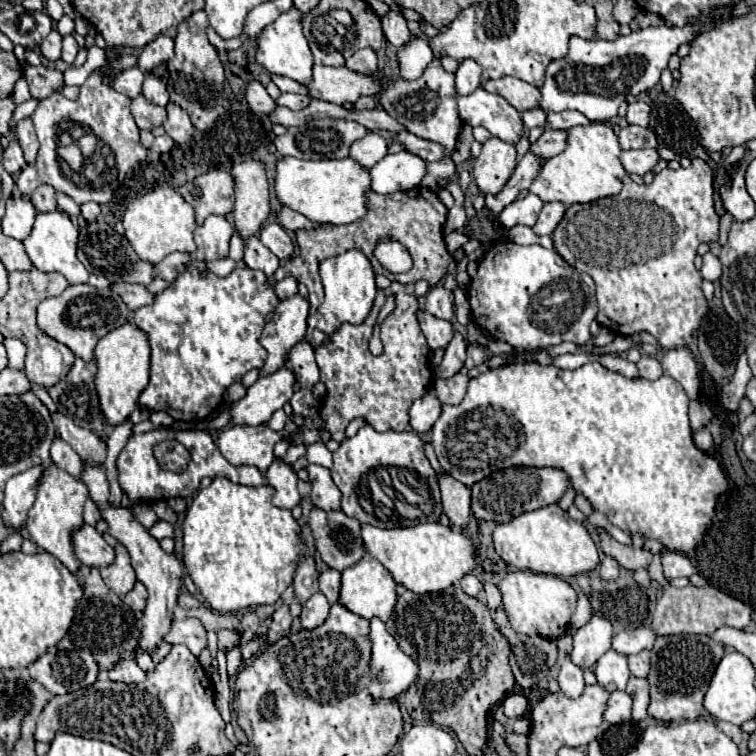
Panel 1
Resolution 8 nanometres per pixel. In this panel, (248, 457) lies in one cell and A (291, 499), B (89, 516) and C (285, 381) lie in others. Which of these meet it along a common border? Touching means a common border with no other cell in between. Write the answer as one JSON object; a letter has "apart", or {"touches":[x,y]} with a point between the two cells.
{"A":{"touches":[269,466]},"B":"apart","C":{"touches":[248,425]}}

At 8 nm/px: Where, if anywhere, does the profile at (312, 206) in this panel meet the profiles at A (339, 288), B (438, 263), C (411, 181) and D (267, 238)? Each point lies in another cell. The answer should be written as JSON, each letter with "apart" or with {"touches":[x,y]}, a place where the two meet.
{"A":"apart","B":{"touches":[349,222]},"C":{"touches":[369,180]},"D":"apart"}

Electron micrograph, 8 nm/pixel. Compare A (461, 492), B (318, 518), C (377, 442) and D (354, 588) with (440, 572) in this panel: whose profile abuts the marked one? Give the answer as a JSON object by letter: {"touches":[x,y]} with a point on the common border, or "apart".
{"A":{"touches":[456,529]},"B":{"touches":[361,539]},"C":{"touches":[399,526]},"D":{"touches":[383,566]}}

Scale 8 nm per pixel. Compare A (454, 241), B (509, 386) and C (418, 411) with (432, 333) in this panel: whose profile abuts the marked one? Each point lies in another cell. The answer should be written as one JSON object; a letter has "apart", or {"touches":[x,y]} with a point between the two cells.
{"A":"apart","B":"apart","C":"apart"}

